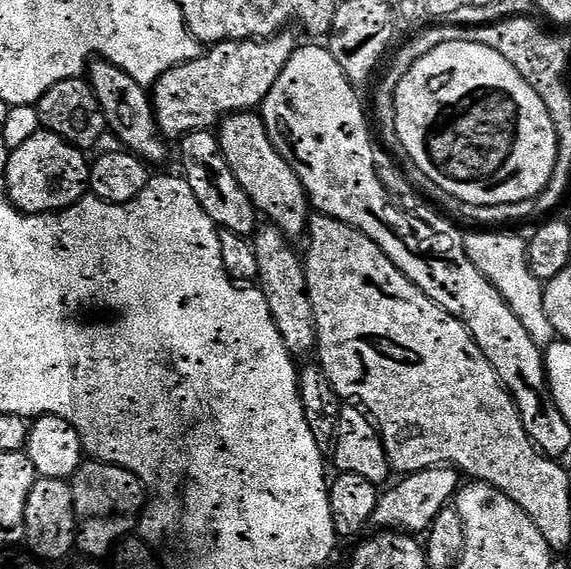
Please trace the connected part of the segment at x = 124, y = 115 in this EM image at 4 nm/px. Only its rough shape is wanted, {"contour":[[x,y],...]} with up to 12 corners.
{"contour":[[108,60],[85,72],[128,152],[156,166],[167,144],[148,89]]}

